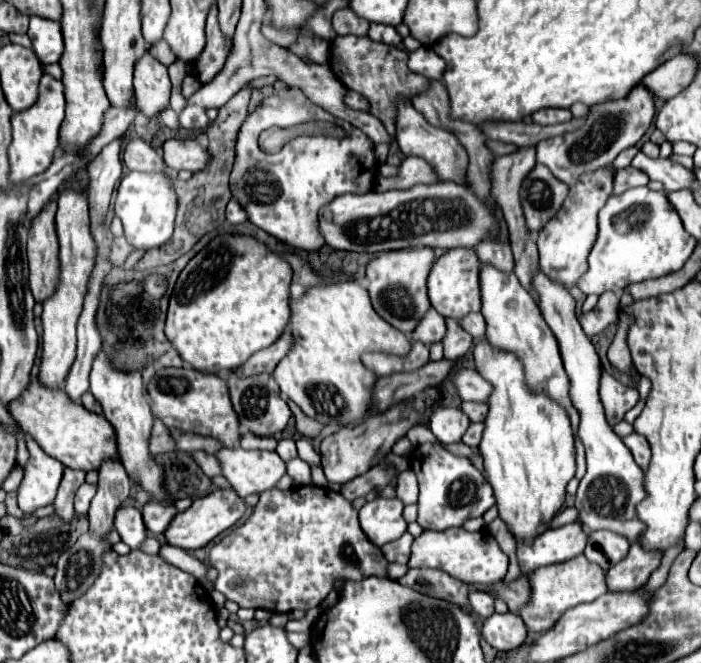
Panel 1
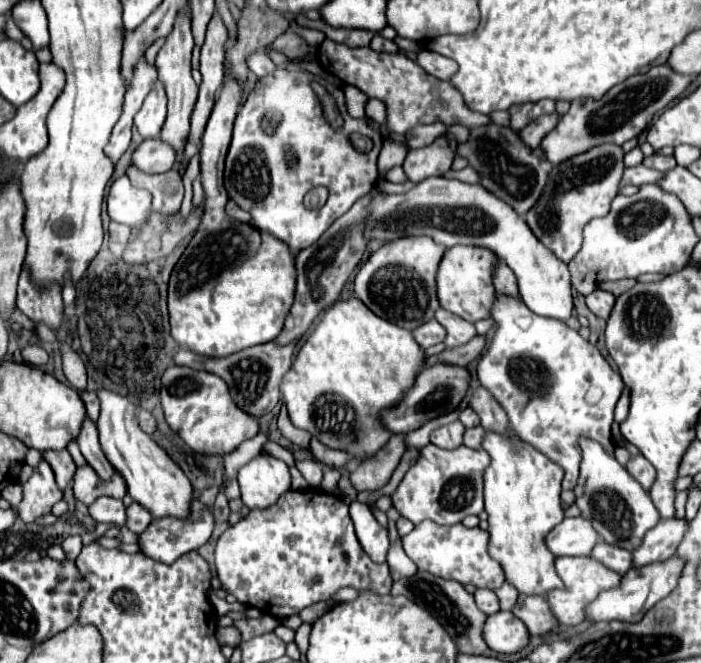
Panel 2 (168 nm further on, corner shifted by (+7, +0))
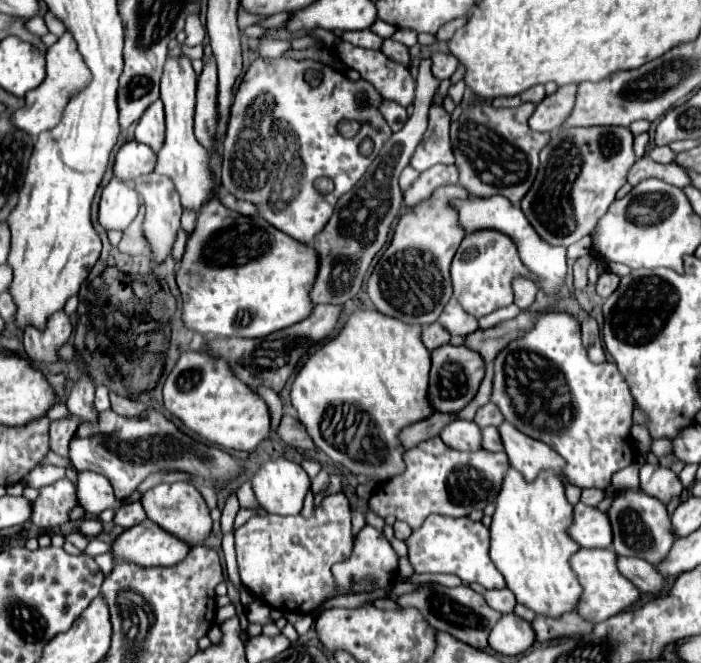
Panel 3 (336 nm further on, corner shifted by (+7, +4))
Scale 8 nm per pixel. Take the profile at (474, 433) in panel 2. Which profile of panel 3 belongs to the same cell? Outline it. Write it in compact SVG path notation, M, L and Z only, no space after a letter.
M494 426L482 428L482 448L484 448L484 450L490 450L490 452L502 450L502 442L500 442L498 430L496 430Z

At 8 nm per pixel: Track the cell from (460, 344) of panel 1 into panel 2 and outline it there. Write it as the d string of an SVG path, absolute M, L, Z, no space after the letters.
M440 308L440 310L436 312L436 320L438 320L438 322L446 328L446 332L448 332L448 336L446 336L446 340L444 340L444 344L446 344L448 348L452 348L452 346L462 346L462 344L470 342L470 340L476 336L474 324L458 318L456 314L450 314L450 312L444 310L444 308Z

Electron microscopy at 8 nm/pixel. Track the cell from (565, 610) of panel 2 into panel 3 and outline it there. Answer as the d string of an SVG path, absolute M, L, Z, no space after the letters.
M582 548L570 558L570 566L572 566L574 574L578 576L580 586L584 588L576 612L592 624L602 622L602 620L618 614L620 610L632 606L640 598L638 588L618 572L614 558L616 558L616 552L612 548L606 548L606 550L598 550L598 548L596 550L586 550L586 548Z

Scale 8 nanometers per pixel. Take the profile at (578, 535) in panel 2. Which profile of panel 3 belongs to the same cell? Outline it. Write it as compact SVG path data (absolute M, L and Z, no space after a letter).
M578 502L574 506L574 520L568 528L568 536L580 548L610 548L612 534L610 522L606 522L606 512Z

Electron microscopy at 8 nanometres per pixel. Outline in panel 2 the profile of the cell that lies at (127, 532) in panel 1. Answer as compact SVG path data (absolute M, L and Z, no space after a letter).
M100 496L92 502L92 506L88 508L90 516L96 522L114 522L120 528L126 522L126 506L122 504L122 500L110 498L110 496Z

